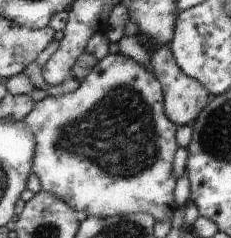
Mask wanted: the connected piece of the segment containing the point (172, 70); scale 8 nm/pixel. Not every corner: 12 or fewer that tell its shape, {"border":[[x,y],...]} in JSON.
{"border":[[169,45],[150,63],[162,87],[166,117],[192,125],[210,101],[180,70]]}

